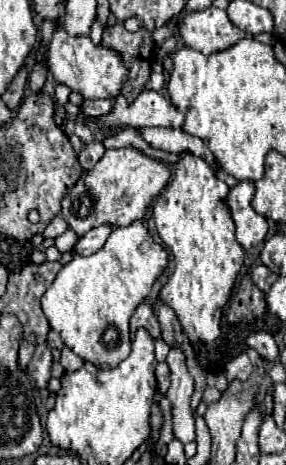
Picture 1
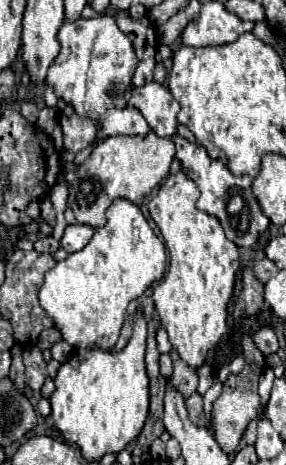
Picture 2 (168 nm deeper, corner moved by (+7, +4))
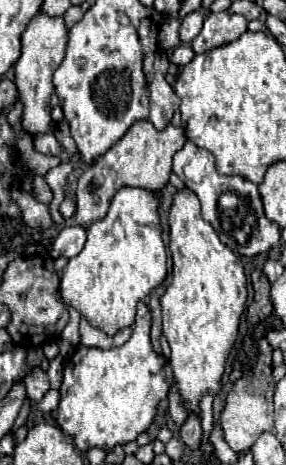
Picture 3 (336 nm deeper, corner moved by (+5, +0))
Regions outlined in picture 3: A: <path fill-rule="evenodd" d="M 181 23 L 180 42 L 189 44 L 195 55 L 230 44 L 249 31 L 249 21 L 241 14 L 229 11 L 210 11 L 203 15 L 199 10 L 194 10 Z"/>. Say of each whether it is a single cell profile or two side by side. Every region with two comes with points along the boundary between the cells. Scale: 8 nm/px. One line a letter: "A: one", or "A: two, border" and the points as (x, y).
A: two, border (205, 15), (201, 28), (190, 44)

